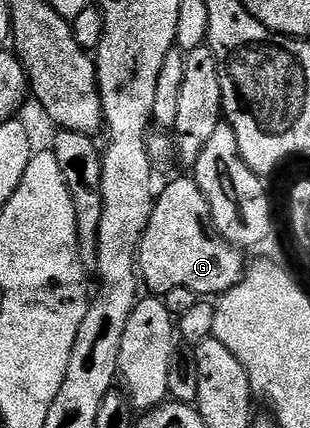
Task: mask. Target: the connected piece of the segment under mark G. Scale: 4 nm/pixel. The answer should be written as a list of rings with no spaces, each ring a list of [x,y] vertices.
[[[195,179],[172,180],[164,188],[164,193],[155,197],[150,214],[150,222],[146,226],[144,235],[140,238],[138,249],[138,272],[142,277],[142,284],[149,288],[149,293],[157,297],[164,297],[166,293],[175,288],[185,288],[195,292],[200,298],[219,298],[231,290],[240,279],[244,277],[246,263],[245,253],[241,249],[232,247],[219,235],[210,233],[208,216],[208,203],[200,192]]]

